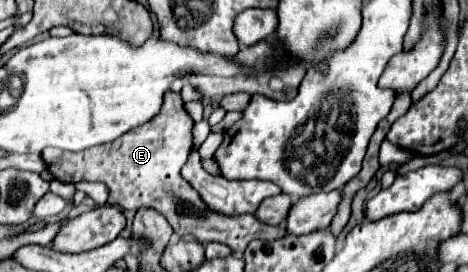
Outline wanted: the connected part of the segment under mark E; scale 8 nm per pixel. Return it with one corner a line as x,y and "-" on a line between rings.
165,92
163,106
157,118
129,130
121,138
109,144
99,144
81,152
65,152
57,148
47,148
41,156
47,164
51,176
59,182
105,182
109,186
109,204
119,206
123,210
137,210
145,206
153,206
157,212
165,214
167,222
175,230
175,234
191,236
201,244
221,242
227,244
233,252
243,252
251,240
277,240
285,238
289,232
283,224
269,226
259,222
255,214
243,214
241,218
225,218
221,214
209,214
203,210
201,198
197,192
181,178
181,166
185,164
191,152
191,126
193,120
183,108
183,100
177,92

